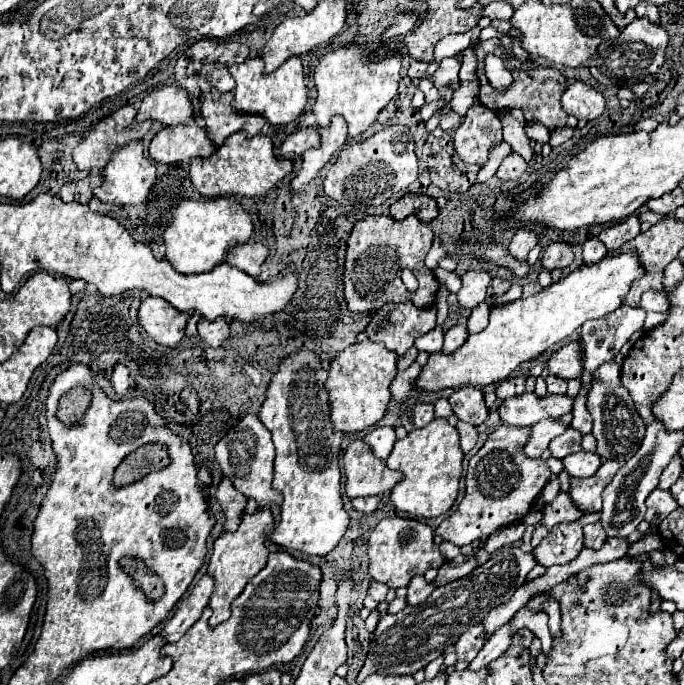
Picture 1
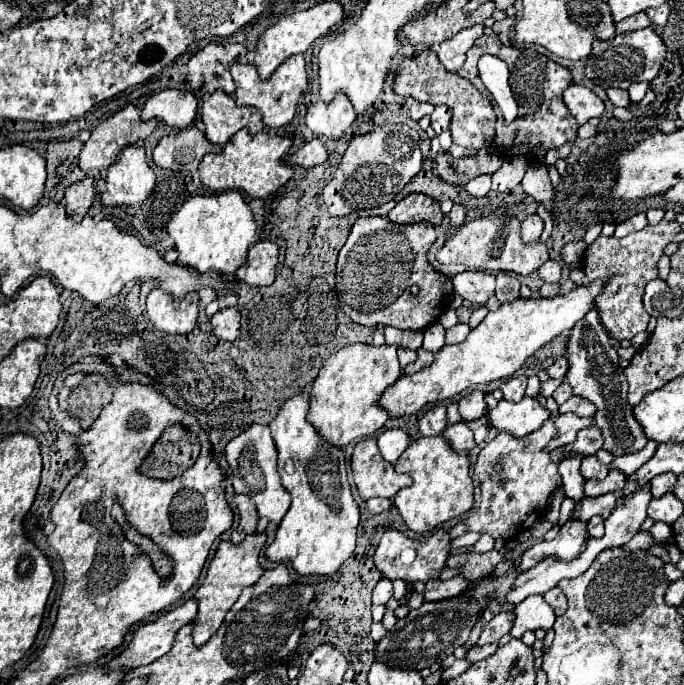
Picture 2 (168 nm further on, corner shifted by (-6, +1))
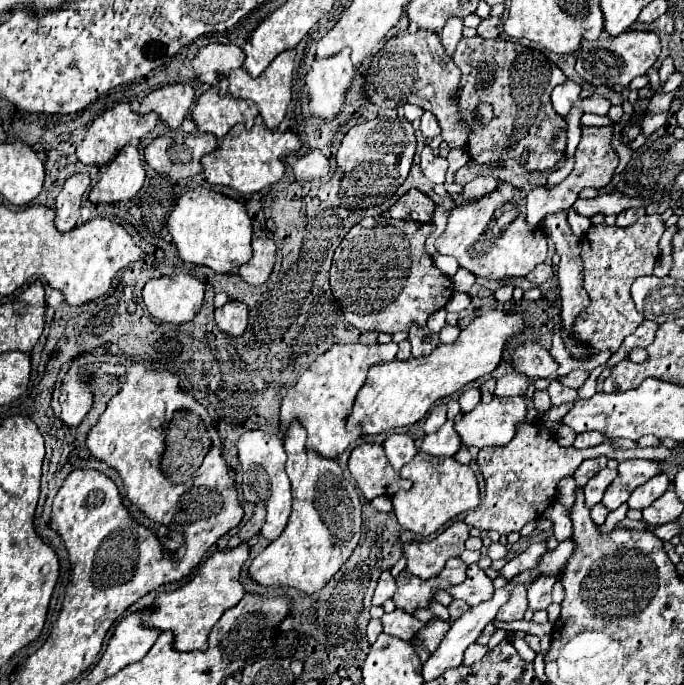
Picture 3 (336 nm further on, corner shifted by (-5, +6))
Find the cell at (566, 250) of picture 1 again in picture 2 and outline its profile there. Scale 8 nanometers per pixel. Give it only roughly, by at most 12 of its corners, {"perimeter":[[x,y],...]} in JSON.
{"perimeter":[[547,260],[537,272],[545,282],[561,280],[561,264]]}

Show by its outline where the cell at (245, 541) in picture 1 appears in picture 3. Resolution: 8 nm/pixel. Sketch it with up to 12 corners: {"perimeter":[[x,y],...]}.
{"perimeter":[[250,545],[214,551],[162,593],[150,627],[178,651],[202,651],[212,625],[244,597]]}

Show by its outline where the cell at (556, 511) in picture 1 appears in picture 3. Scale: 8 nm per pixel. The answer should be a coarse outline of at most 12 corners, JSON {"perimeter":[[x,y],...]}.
{"perimeter":[[652,459],[622,461],[602,505],[608,511],[628,501],[636,487],[658,475]]}

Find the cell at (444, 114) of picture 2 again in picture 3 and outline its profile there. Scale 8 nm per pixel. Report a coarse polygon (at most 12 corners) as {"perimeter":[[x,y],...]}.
{"perimeter":[[430,111],[422,115],[424,137],[430,139],[442,133],[438,119]]}

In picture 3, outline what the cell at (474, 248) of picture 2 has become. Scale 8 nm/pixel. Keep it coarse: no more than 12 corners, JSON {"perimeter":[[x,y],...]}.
{"perimeter":[[502,183],[460,203],[440,255],[488,279],[546,259],[526,191]]}

